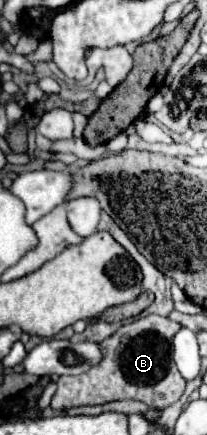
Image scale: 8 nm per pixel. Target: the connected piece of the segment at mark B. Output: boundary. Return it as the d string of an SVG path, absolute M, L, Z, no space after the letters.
M157 314L121 326L113 336L105 338L99 344L99 350L103 354L101 362L79 376L59 378L51 408L65 410L73 406L105 404L111 400L141 400L151 408L171 406L185 392L185 380L179 376L177 368L171 368L171 344L179 328L179 322Z

